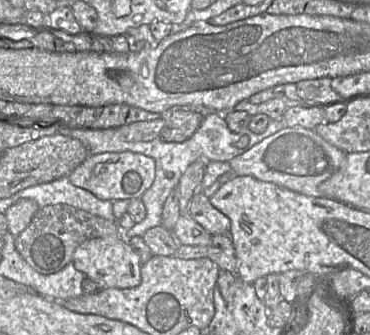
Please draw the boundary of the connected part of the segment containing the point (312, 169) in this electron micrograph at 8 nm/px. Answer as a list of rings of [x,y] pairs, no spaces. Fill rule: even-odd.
[[[285,127],[229,161],[237,176],[252,176],[310,197],[323,197],[319,185],[342,165],[346,153],[331,145],[313,129]]]

